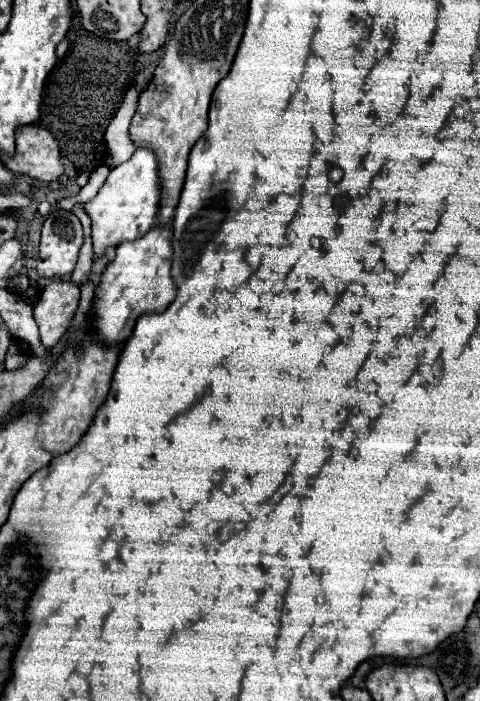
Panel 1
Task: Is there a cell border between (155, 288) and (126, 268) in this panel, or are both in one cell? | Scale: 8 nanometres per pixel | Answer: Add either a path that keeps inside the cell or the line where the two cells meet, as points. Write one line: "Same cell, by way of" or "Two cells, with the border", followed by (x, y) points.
Same cell, by way of (146, 283)

